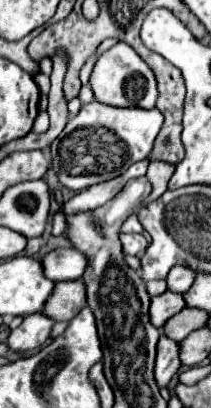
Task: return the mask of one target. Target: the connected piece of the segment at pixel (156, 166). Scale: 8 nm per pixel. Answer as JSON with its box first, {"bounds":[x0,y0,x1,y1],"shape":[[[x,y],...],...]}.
{"bounds":[143,161,175,205],"shape":[[[151,161],[151,163],[149,163],[147,177],[149,177],[151,185],[153,185],[153,191],[151,191],[151,195],[143,201],[143,205],[147,205],[149,201],[159,199],[161,193],[167,191],[167,181],[171,179],[173,171],[175,171],[175,167],[173,167],[173,165],[167,165],[167,163],[163,163],[163,161]]]}

